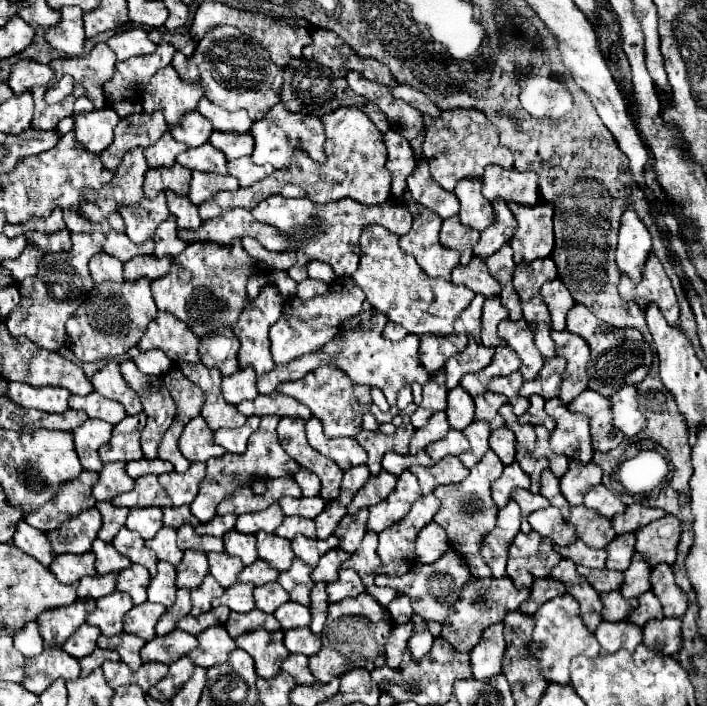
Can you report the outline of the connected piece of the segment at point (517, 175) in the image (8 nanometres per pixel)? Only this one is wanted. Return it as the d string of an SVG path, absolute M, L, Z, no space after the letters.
M498 166L486 168L482 176L484 196L494 200L496 196L504 200L514 200L524 206L534 206L538 202L538 176L534 172L504 170Z

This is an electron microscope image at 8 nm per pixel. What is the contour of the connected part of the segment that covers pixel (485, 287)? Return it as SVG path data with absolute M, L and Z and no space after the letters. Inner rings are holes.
M474 256L466 266L458 264L452 272L452 282L464 284L472 292L484 294L486 298L500 294L500 284L490 276L484 260L478 260L478 256Z

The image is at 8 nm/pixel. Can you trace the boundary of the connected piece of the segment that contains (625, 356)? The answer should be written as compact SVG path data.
M576 304L566 318L566 328L572 334L578 334L590 346L590 364L588 364L588 388L598 392L604 398L610 398L618 388L626 384L638 384L650 370L652 364L652 350L646 340L632 340L626 336L626 330L608 328L598 320L586 306Z

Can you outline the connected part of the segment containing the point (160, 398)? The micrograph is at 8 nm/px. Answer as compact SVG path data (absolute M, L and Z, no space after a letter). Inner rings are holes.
M132 360L120 364L120 374L128 382L128 386L140 396L144 412L148 416L148 424L140 436L144 458L156 458L158 444L174 420L176 404L168 394L166 386L160 382L160 378L142 374Z

